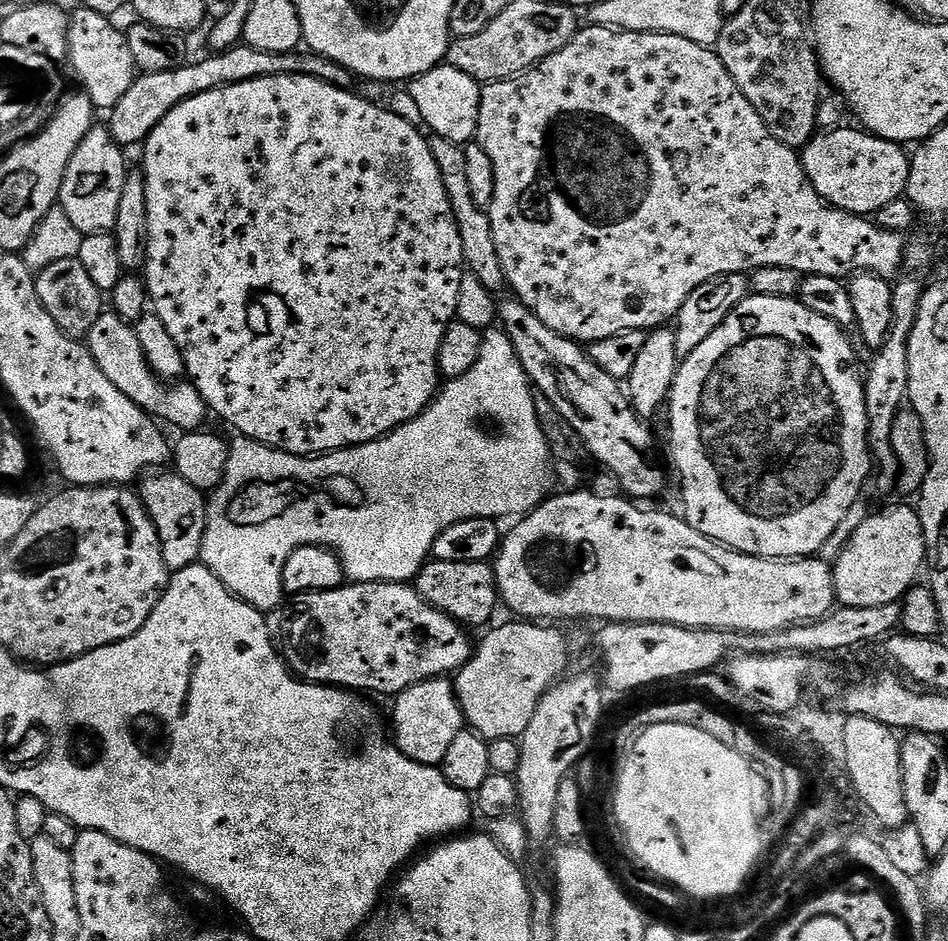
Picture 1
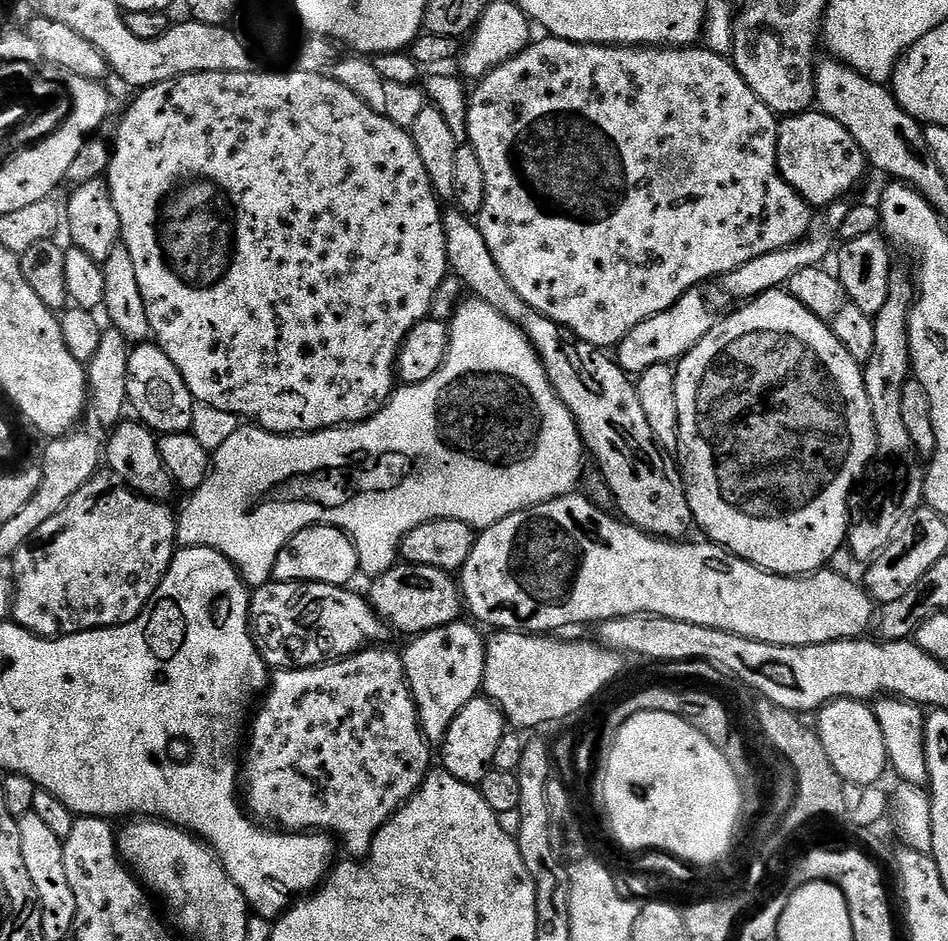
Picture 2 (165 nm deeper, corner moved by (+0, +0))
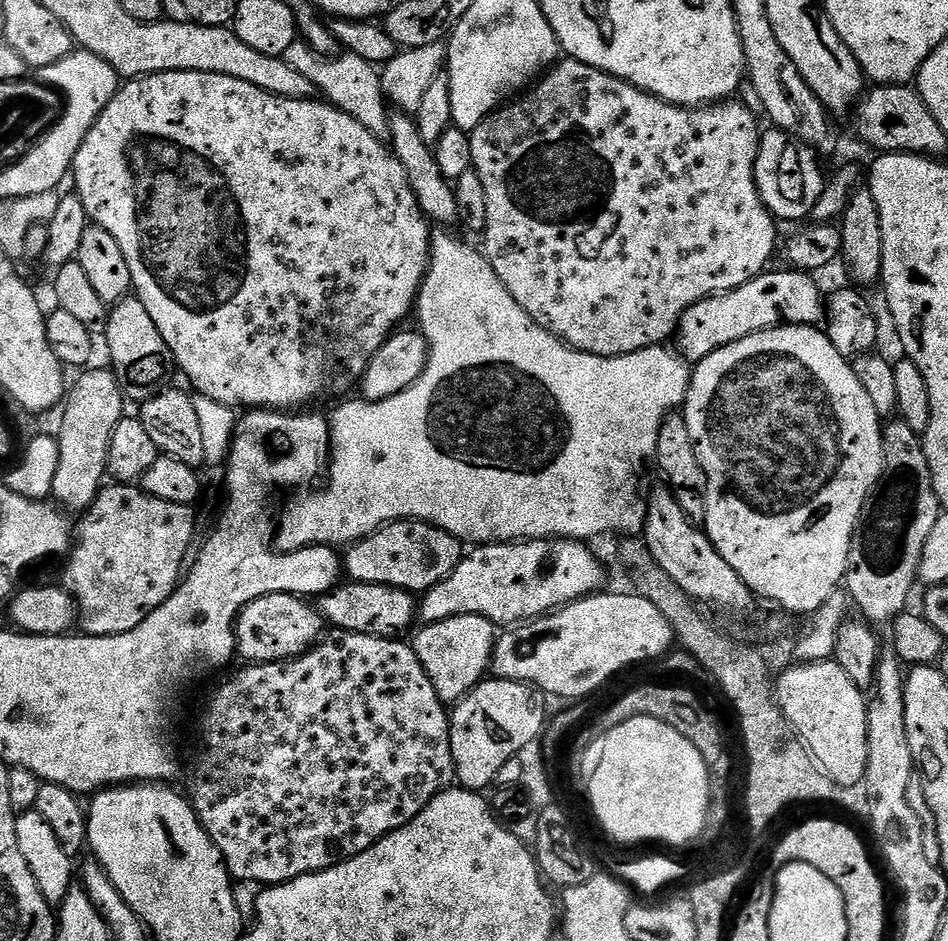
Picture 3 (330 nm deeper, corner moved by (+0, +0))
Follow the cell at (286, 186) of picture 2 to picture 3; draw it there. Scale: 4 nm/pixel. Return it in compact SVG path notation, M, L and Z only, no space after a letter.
M159 72L153 76L142 76L127 81L117 92L109 104L102 110L94 126L86 134L82 146L78 150L76 160L72 163L71 175L76 176L75 195L82 198L86 206L89 221L95 227L114 234L114 242L122 246L122 254L126 254L126 266L130 266L132 287L135 295L150 310L150 318L154 318L154 326L162 334L166 346L170 346L172 356L176 360L176 368L188 375L188 380L200 391L199 395L205 400L216 404L227 404L229 408L239 409L240 404L249 404L252 410L296 410L299 404L308 404L311 400L320 400L323 396L336 396L348 387L355 385L364 375L364 371L378 354L378 350L388 340L393 332L401 327L408 312L413 311L416 297L420 295L420 287L424 284L424 276L428 273L430 263L430 227L424 211L420 208L418 198L410 186L410 178L402 168L402 162L385 141L379 140L362 122L358 122L350 114L342 111L331 102L320 98L310 100L295 100L285 96L275 96L258 86L250 86L250 82L242 82L242 78L230 78L226 74L210 74L209 72Z

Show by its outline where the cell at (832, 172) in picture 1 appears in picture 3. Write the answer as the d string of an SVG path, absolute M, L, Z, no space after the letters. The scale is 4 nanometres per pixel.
M771 131L761 135L756 159L756 185L762 202L780 222L811 217L826 183L826 175L820 169L821 157L816 148L797 142L787 131Z

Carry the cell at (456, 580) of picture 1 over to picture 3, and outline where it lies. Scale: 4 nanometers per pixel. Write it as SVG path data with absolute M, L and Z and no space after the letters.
M344 582L319 597L318 608L325 621L333 629L362 634L396 634L411 622L418 608L418 600L406 588L395 588L385 584L357 584Z

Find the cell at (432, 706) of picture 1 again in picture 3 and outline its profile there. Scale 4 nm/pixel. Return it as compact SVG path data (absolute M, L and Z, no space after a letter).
M451 616L436 624L424 624L421 629L410 647L416 652L418 662L422 662L440 701L455 706L489 675L497 625L484 616Z

